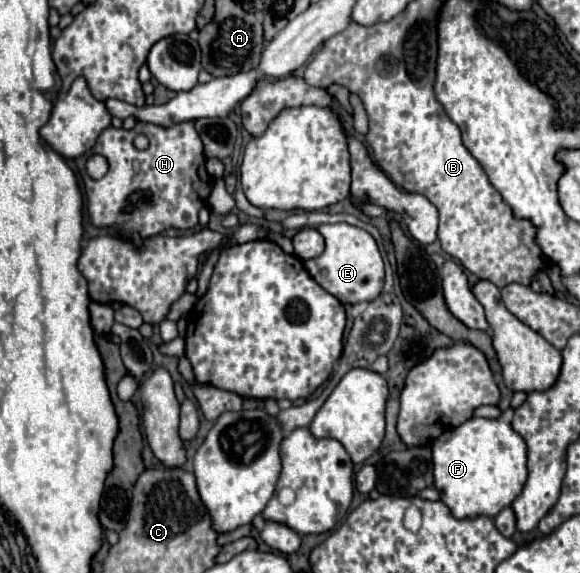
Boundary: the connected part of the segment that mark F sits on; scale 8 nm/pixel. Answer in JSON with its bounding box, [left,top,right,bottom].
[433,409,527,519]

